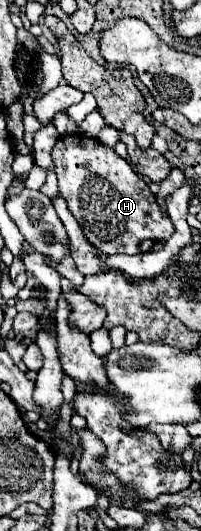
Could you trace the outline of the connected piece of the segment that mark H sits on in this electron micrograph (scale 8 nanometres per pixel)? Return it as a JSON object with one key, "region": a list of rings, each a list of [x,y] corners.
{"region":[[[82,133],[62,135],[52,149],[52,159],[58,175],[58,189],[60,195],[64,195],[70,213],[82,225],[88,241],[106,255],[136,255],[140,253],[140,243],[144,239],[160,241],[174,233],[170,219],[160,213],[160,207],[142,177],[126,159],[98,139]]]}

